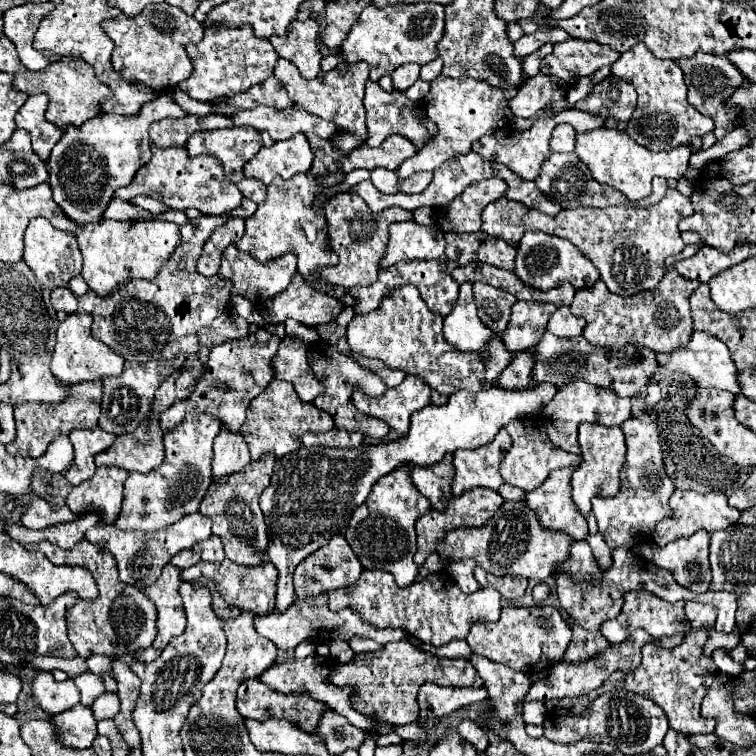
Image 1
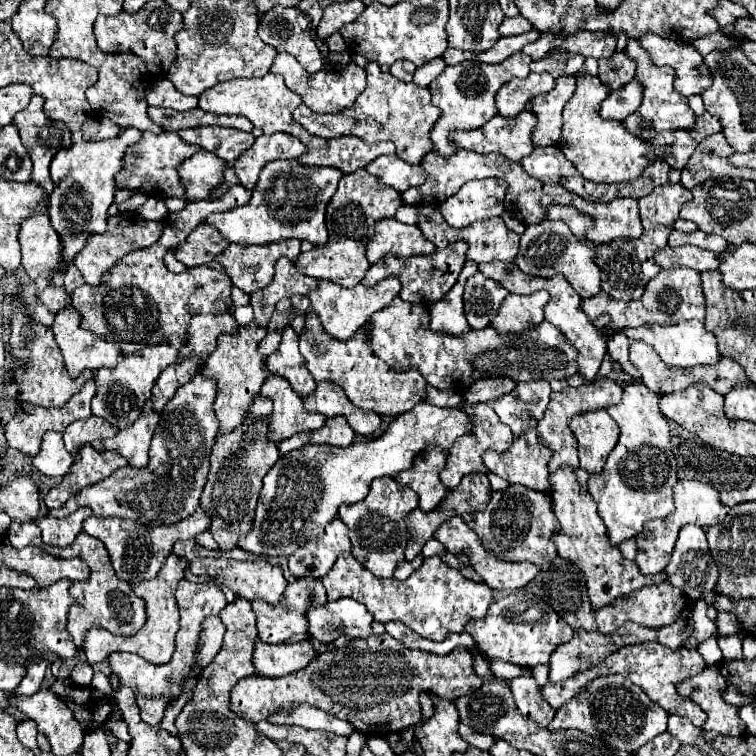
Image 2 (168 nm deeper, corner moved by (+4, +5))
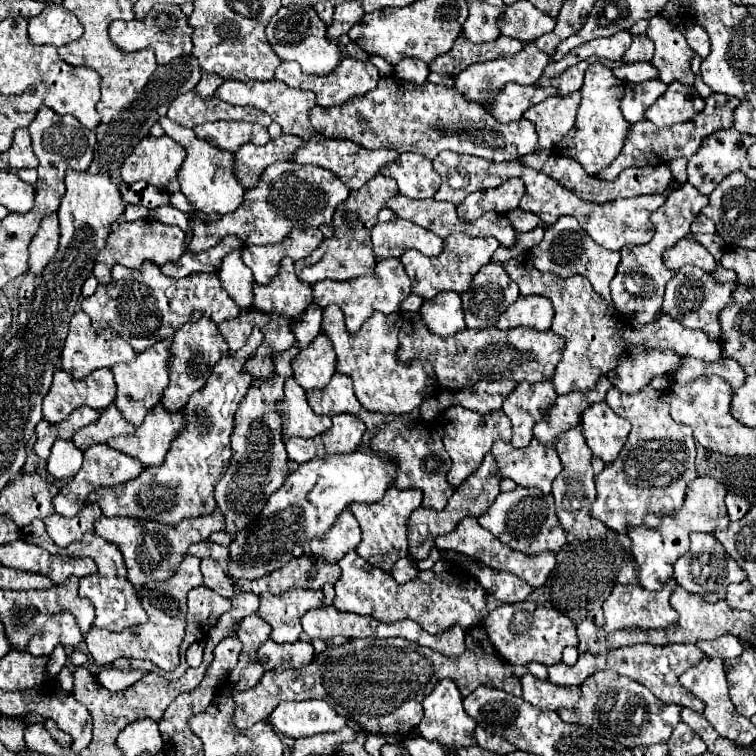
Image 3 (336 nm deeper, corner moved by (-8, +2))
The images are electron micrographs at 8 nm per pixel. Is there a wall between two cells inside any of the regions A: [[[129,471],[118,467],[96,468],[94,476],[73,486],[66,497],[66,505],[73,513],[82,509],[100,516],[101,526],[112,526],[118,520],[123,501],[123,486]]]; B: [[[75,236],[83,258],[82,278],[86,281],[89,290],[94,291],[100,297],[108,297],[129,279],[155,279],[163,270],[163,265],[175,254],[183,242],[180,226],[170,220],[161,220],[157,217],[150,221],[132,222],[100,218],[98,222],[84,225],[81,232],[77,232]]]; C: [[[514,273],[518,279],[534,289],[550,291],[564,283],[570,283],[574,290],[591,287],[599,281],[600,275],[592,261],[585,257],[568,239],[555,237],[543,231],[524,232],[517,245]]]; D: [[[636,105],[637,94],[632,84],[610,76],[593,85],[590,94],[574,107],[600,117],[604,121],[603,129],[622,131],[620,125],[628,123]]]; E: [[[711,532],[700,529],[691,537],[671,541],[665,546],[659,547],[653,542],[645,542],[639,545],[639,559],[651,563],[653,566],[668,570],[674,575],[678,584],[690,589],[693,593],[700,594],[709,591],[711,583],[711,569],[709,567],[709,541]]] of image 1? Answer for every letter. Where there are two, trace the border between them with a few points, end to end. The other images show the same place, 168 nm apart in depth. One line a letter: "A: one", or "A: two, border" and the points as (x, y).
A: one
B: one
C: one
D: one
E: one

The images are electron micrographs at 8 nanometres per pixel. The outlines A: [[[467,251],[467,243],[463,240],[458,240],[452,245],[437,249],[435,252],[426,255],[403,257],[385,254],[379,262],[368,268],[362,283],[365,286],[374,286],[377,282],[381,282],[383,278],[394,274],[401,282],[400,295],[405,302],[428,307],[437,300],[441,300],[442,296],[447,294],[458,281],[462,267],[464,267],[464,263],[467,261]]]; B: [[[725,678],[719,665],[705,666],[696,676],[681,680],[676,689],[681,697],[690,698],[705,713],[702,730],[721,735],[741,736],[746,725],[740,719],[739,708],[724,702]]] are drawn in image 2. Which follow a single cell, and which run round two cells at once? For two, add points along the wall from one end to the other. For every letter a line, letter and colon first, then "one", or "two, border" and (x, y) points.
A: one
B: one

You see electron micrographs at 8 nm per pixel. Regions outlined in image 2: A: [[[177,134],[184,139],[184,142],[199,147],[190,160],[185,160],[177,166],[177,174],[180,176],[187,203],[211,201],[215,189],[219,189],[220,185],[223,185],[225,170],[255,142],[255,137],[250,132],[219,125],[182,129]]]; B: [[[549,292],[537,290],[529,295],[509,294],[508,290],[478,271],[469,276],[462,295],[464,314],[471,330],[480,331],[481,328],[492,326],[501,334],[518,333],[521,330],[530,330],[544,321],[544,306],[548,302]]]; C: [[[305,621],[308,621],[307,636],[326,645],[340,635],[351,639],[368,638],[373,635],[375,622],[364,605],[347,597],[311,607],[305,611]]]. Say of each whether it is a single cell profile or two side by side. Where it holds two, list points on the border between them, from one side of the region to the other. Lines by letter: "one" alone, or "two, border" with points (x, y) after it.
A: two, border (199, 149), (203, 147), (213, 151), (229, 165)
B: two, border (508, 293), (499, 305), (497, 312), (490, 322), (491, 324)
C: one

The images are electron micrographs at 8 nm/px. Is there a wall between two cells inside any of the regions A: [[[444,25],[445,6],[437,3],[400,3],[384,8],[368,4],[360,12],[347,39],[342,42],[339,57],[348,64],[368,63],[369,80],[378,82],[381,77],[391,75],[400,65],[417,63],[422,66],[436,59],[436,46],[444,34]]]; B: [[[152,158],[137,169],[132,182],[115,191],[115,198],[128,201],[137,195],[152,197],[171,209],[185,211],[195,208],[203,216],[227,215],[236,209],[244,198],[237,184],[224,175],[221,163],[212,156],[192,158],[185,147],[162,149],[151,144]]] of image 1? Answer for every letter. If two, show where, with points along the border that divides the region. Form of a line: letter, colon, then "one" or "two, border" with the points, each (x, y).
A: one
B: one

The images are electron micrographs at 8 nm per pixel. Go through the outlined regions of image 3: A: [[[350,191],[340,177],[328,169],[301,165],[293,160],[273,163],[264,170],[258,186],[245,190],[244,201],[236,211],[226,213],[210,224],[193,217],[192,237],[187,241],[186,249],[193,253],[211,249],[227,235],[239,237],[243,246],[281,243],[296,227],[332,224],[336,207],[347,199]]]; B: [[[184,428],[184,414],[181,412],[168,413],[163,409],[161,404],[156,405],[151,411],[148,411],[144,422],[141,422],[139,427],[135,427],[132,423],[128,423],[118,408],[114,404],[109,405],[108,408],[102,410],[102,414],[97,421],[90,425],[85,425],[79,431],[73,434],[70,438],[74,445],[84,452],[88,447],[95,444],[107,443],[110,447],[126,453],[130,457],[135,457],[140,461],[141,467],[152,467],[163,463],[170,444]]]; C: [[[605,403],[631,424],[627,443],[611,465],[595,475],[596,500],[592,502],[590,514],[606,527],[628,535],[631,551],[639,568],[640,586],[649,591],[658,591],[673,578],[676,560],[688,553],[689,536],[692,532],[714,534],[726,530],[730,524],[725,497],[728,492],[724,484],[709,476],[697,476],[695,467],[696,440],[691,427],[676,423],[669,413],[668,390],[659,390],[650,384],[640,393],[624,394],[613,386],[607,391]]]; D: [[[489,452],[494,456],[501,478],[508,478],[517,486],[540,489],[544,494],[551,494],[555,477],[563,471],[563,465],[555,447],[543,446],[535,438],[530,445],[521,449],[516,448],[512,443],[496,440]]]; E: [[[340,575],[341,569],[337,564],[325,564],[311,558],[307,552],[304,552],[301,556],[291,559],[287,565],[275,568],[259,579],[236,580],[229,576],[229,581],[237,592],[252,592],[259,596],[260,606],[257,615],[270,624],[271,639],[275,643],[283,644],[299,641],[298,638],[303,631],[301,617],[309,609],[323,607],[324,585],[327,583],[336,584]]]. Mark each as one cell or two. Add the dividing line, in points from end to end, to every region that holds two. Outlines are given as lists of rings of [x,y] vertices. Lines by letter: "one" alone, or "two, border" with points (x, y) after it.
A: one
B: two, border (137, 427), (131, 434), (111, 437), (106, 442)
C: two, border (696, 475), (687, 485), (678, 509), (654, 528), (639, 524), (632, 526), (627, 534)
D: one
E: two, border (322, 590), (295, 587), (289, 588), (280, 594), (263, 592), (259, 596)

